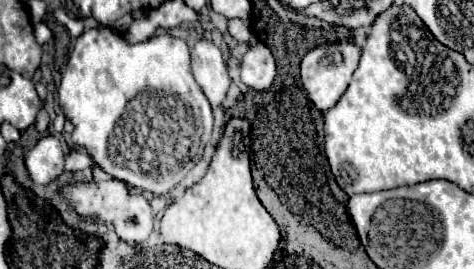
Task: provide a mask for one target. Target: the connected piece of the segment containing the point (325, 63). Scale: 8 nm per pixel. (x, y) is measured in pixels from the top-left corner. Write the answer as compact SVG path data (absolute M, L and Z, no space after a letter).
M349 40L321 44L321 46L313 48L311 52L307 52L303 56L303 60L301 60L301 80L303 80L305 92L309 94L311 102L315 104L315 108L325 112L327 108L335 106L335 102L341 98L341 94L349 86L349 80L351 80L351 74L357 68L359 56L361 56L359 48Z

